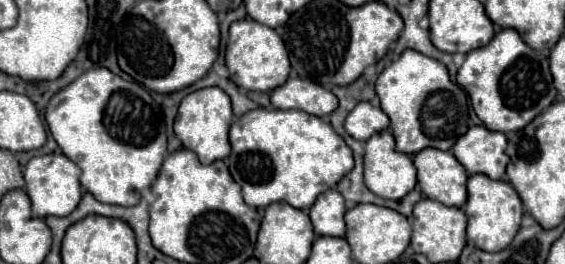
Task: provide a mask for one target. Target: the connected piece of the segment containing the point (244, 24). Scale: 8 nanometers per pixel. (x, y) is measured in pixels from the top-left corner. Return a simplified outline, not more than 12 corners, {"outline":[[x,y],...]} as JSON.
{"outline":[[253,19],[229,29],[225,63],[245,91],[289,77],[283,39]]}

